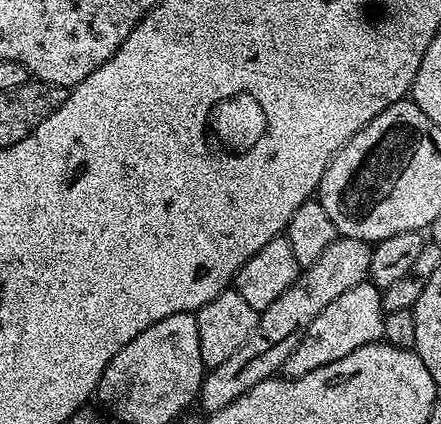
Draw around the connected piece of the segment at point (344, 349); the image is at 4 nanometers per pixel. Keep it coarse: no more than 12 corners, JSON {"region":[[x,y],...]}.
{"region":[[344,290],[282,363],[303,376],[382,340],[382,293]]}

